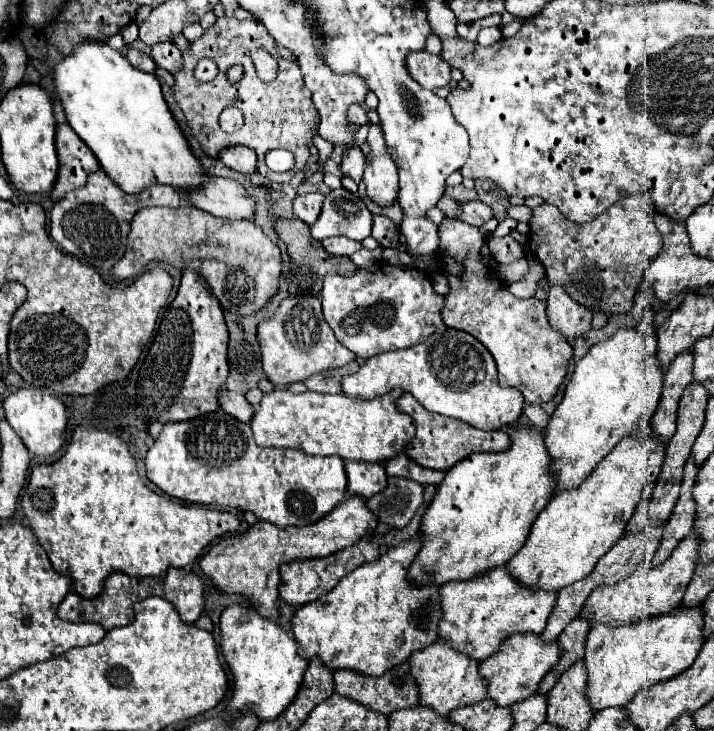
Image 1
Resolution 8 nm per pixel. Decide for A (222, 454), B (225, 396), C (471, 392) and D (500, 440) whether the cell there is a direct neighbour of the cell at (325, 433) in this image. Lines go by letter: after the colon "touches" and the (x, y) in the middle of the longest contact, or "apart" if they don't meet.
A: touches (291, 448)
B: touches (253, 414)
C: touches (373, 397)
D: touches (410, 417)

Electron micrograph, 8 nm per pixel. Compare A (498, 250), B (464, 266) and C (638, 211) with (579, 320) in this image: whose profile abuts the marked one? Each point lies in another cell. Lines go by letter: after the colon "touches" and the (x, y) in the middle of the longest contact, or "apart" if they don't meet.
A: apart
B: touches (553, 327)
C: touches (571, 297)

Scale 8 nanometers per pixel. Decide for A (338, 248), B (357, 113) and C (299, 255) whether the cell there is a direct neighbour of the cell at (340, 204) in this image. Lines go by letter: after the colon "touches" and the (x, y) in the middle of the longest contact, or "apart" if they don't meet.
A: touches (342, 235)
B: apart
C: touches (312, 235)

